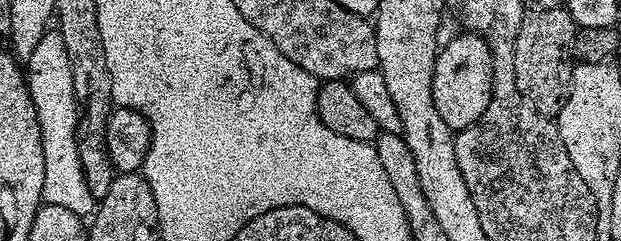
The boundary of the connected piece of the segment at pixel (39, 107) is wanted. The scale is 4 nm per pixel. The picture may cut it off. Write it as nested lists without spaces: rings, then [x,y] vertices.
[[[47,32],[44,38],[37,48],[33,51],[31,63],[29,65],[29,85],[31,88],[31,99],[35,105],[35,111],[37,112],[37,120],[47,118],[47,134],[55,134],[55,192],[57,192],[57,198],[61,196],[63,198],[63,208],[65,204],[71,206],[87,206],[87,198],[91,195],[89,192],[89,184],[85,184],[85,172],[81,168],[81,156],[77,156],[77,124],[79,123],[79,105],[77,104],[77,96],[73,92],[73,68],[71,67],[71,57],[67,54],[65,48],[65,40],[58,32]]]

